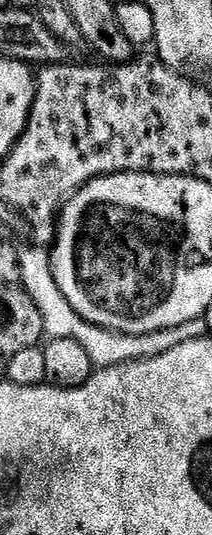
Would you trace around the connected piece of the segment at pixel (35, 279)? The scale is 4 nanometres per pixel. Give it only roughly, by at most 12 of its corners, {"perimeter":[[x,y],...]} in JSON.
{"perimeter":[[25,247],[20,284],[45,333],[97,369],[157,356],[168,332],[137,338],[86,322],[54,282],[49,253]]}

